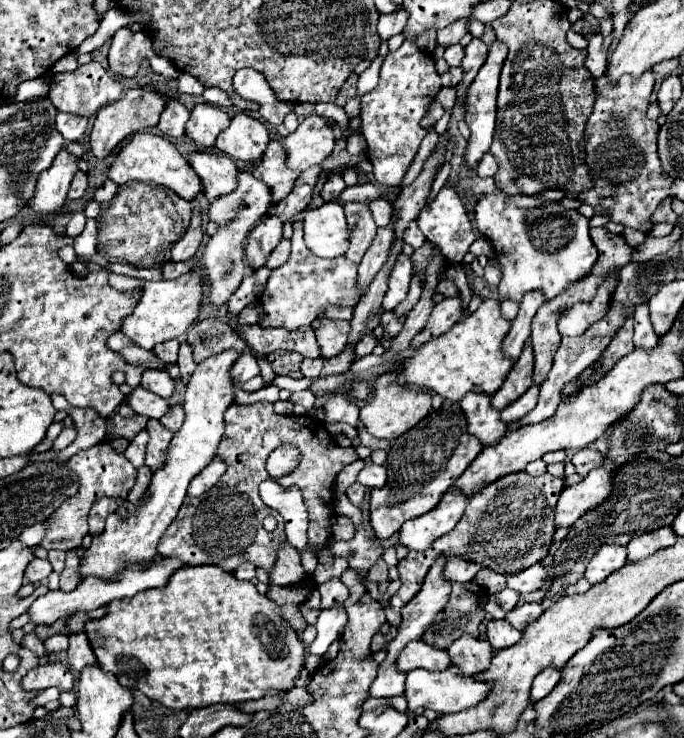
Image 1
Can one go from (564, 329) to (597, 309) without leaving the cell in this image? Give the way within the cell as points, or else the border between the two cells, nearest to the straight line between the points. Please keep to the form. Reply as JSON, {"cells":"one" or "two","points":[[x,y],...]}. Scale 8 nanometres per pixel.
{"cells":"one","points":[[574,320]]}

